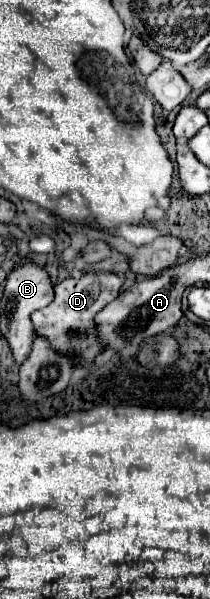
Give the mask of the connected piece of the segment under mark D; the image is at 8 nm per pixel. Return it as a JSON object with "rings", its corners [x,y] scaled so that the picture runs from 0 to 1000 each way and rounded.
{"rings":[[[395,457],[386,464],[319,464],[290,474],[262,477],[262,501],[214,511],[205,518],[176,518],[148,524],[167,558],[214,561],[252,581],[310,584],[310,588],[376,588],[357,608],[367,611],[433,611],[452,591],[481,591],[481,574],[452,564],[443,544],[452,544],[452,524],[500,514],[529,501],[557,497],[567,481],[586,477],[586,464],[557,457]]]}

